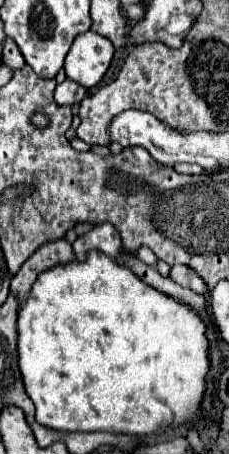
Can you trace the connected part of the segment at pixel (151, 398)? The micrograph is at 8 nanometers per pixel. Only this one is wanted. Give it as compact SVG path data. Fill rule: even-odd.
M91 250L87 254L85 262L69 262L61 266L53 266L45 272L41 272L31 288L31 294L27 302L23 304L17 320L17 332L19 332L19 370L23 374L25 390L29 398L33 400L37 408L37 422L61 430L61 432L111 432L111 434L127 434L127 436L149 436L165 428L179 428L179 426L191 426L201 420L201 404L203 394L207 388L207 372L211 366L211 346L205 336L205 322L183 302L177 302L175 298L147 286L141 282L127 266L119 266L115 260L105 256L99 250Z

